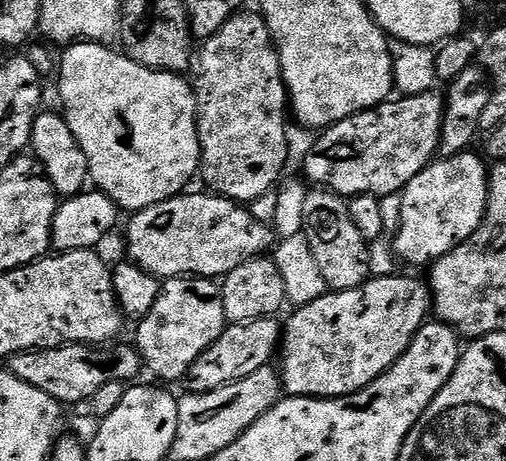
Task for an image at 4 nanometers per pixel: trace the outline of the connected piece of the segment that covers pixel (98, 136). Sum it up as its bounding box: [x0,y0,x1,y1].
[59,41,201,215]

